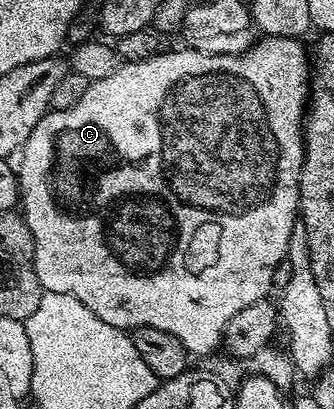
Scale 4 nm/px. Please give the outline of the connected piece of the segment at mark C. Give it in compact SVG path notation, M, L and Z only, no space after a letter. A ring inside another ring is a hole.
M265 36L260 40L257 40L252 48L245 53L205 53L199 47L183 47L184 49L172 49L169 53L160 51L141 61L124 61L113 73L106 75L106 79L98 79L89 83L86 87L86 95L82 95L82 99L78 99L78 103L65 109L52 109L45 113L41 121L31 131L29 138L26 139L18 157L20 158L18 180L20 182L22 216L24 222L30 227L32 238L36 244L36 274L40 280L41 290L49 293L74 295L74 299L78 299L83 305L90 307L90 311L94 311L100 319L110 323L110 327L118 327L125 331L131 331L138 327L158 327L159 330L164 330L177 337L189 354L212 353L219 345L221 348L230 319L234 319L234 315L238 315L238 311L242 311L242 307L250 307L255 301L265 300L269 296L268 288L272 285L272 276L275 275L276 268L279 265L281 268L282 262L287 258L290 231L294 231L300 212L300 168L304 162L304 130L302 126L306 120L306 106L310 100L310 53L309 50L308 53L304 50L303 40L295 37Z

